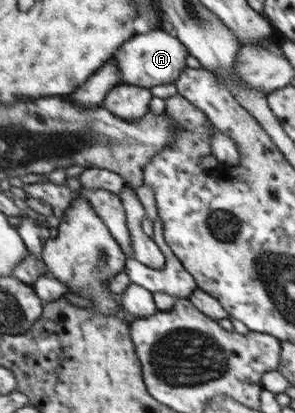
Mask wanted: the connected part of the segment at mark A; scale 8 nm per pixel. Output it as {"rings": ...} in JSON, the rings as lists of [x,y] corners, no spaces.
{"rings":[[[170,29],[151,30],[144,35],[136,35],[132,37],[132,41],[128,41],[128,45],[124,45],[124,49],[119,51],[122,53],[116,53],[112,62],[116,62],[120,68],[120,83],[145,88],[175,82],[186,67],[186,55],[188,55],[186,47],[176,39]]]}

